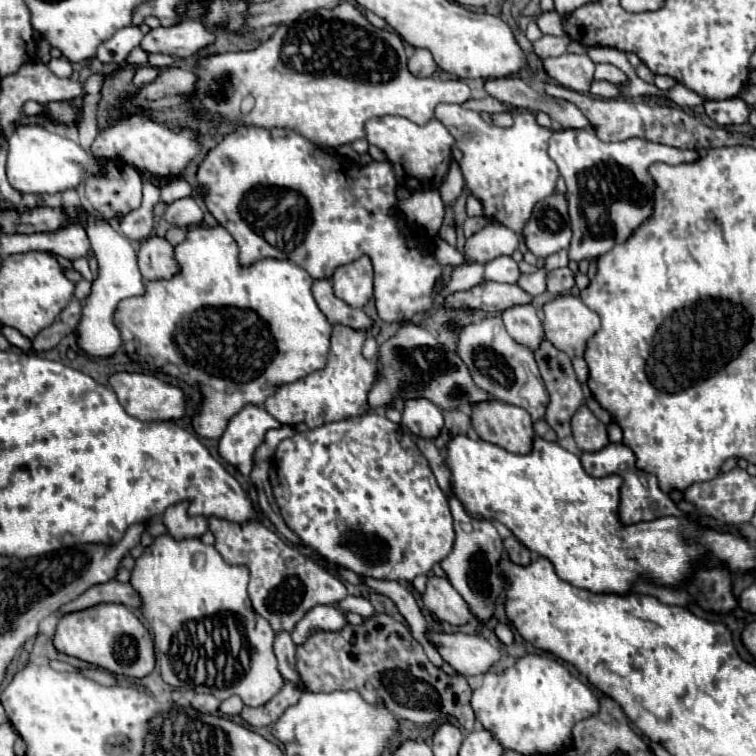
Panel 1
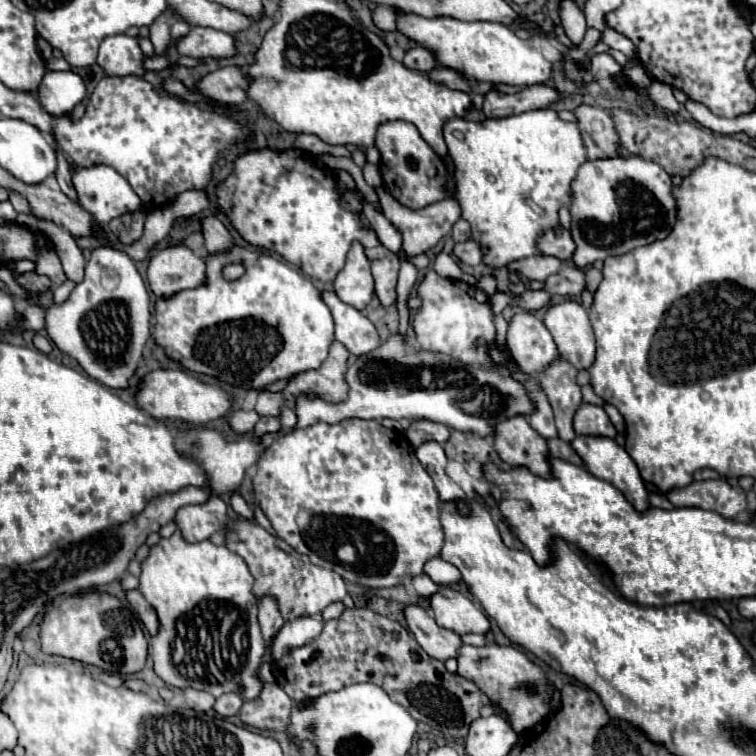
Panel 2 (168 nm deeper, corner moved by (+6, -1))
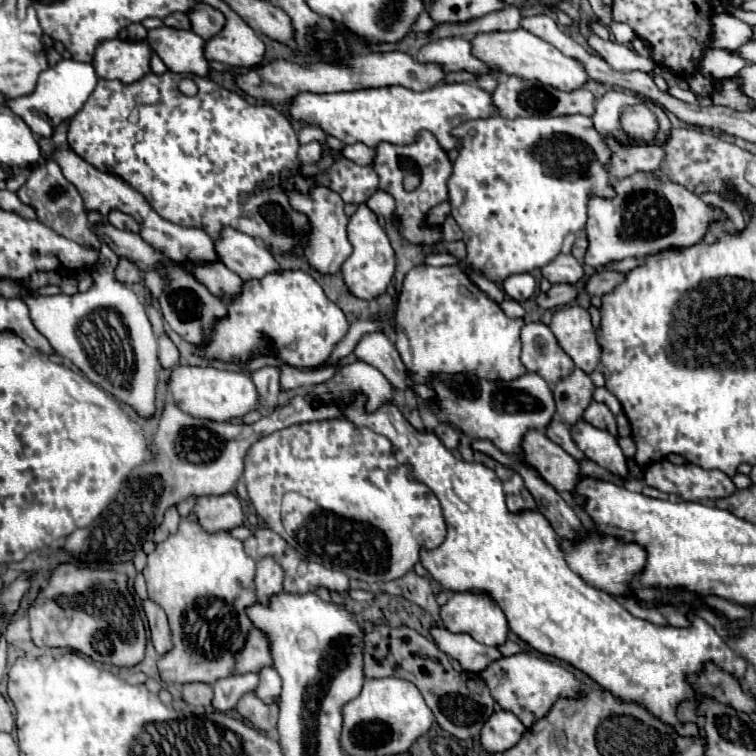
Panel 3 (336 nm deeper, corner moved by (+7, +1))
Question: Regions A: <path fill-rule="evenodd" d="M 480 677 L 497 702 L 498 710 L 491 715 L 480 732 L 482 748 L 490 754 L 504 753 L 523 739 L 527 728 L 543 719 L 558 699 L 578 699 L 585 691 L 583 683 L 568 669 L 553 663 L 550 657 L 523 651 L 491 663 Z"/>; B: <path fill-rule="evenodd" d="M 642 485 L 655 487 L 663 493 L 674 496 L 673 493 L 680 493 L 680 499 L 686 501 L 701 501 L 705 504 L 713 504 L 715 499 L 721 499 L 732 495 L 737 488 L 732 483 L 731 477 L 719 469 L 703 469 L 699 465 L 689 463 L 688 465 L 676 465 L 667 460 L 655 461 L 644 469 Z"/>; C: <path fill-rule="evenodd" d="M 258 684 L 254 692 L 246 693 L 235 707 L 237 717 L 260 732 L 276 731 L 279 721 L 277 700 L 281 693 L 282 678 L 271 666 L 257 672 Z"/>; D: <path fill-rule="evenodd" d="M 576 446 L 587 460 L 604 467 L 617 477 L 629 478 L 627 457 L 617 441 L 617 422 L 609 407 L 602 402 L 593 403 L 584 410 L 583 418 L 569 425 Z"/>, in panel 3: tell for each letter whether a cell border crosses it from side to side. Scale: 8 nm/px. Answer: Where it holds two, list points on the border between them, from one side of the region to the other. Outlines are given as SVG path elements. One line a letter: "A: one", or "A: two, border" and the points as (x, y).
A: two, border (498, 709), (509, 710), (526, 728)
B: one
C: two, border (254, 692), (263, 702), (268, 704), (276, 703)
D: two, border (583, 418), (600, 428), (616, 438)

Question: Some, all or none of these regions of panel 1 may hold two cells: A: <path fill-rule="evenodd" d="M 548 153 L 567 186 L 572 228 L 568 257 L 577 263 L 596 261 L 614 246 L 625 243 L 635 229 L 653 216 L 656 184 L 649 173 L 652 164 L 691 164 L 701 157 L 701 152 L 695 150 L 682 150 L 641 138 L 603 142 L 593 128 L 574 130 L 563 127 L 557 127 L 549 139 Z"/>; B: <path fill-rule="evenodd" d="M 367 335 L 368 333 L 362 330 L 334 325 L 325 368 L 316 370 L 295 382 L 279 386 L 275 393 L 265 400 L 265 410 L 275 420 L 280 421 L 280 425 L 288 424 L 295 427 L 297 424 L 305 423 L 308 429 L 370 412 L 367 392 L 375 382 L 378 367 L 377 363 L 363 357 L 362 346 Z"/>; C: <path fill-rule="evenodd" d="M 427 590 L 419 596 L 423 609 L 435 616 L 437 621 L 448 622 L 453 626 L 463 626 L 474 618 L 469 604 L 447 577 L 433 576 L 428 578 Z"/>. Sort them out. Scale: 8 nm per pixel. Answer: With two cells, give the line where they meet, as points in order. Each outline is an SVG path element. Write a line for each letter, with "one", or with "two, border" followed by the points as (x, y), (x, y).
A: one
B: one
C: one

